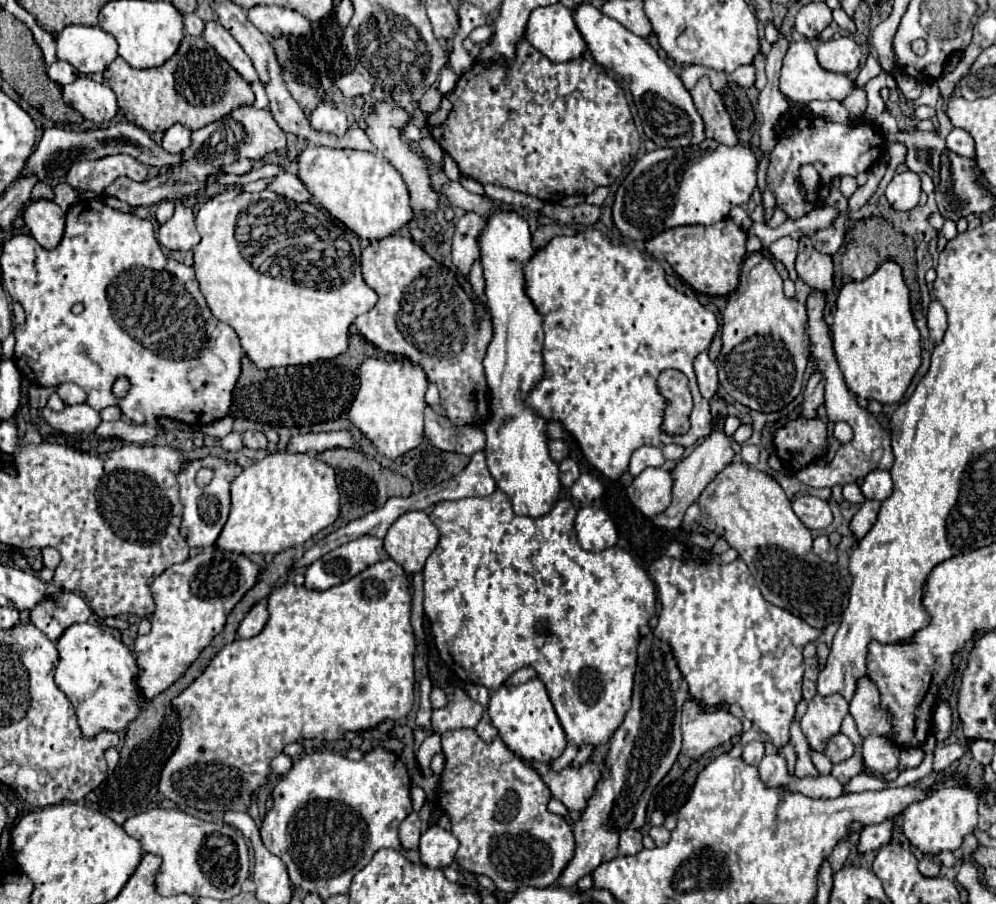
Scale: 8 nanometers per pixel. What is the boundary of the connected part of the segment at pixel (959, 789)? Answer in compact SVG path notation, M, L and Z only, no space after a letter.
M943 775L929 787L929 795L923 801L915 801L903 811L903 833L911 845L923 853L935 855L939 851L955 851L963 837L977 825L977 805L977 791L965 777Z

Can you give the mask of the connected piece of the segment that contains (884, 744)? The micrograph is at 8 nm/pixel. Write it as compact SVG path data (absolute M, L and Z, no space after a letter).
M871 737L871 741L863 741L863 761L865 765L879 775L895 769L899 763L899 747L895 743L885 741L883 737Z

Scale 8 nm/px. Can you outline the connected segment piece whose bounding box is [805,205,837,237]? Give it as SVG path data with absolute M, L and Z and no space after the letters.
M823 205L823 207L819 207L819 209L811 211L811 213L807 213L805 215L805 235L811 237L817 229L831 225L833 219L835 219L835 215L837 215L837 211L831 209L831 207L827 207L827 205Z

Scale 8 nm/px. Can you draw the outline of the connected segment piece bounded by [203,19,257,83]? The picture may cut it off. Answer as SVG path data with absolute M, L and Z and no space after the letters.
M209 21L205 23L205 31L203 31L203 39L249 83L257 81L257 71L251 63L251 59L247 57L247 53L243 51L243 47L235 41L235 37L219 23L219 21Z

